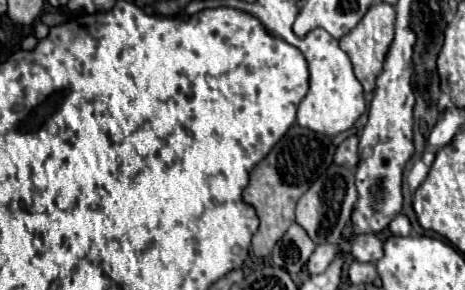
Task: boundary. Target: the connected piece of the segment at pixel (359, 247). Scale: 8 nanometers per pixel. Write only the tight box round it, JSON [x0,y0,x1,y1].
[351,234,383,262]

